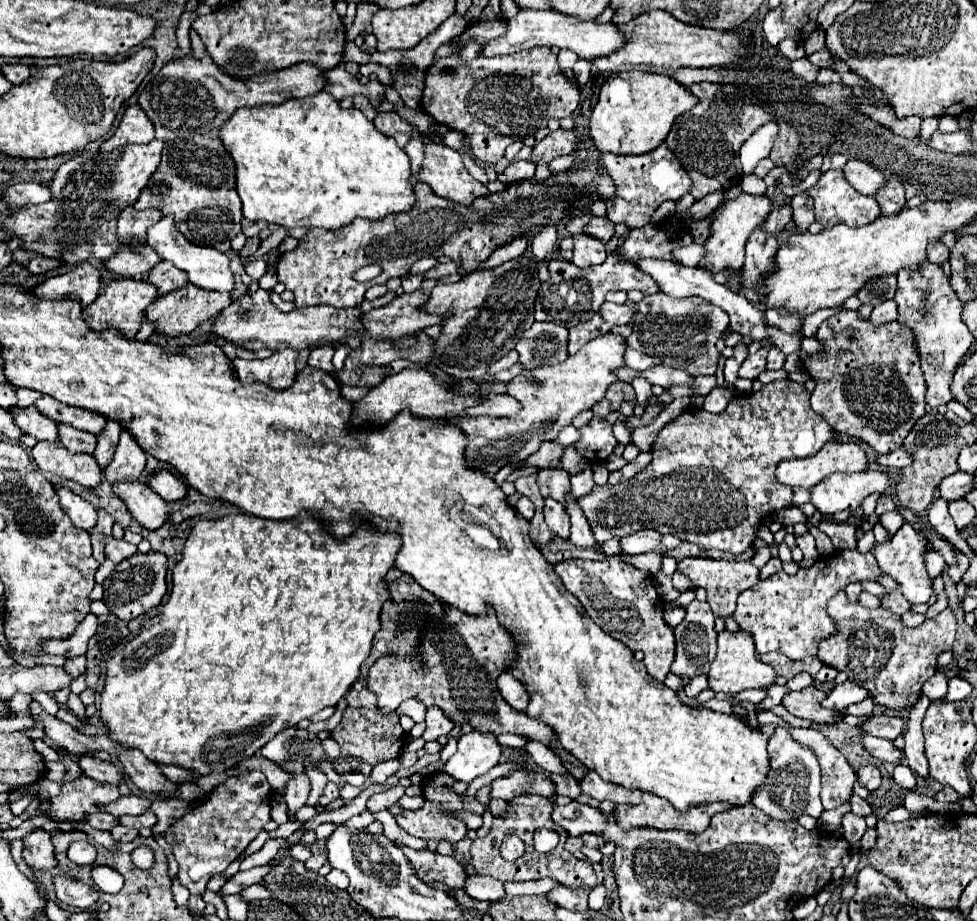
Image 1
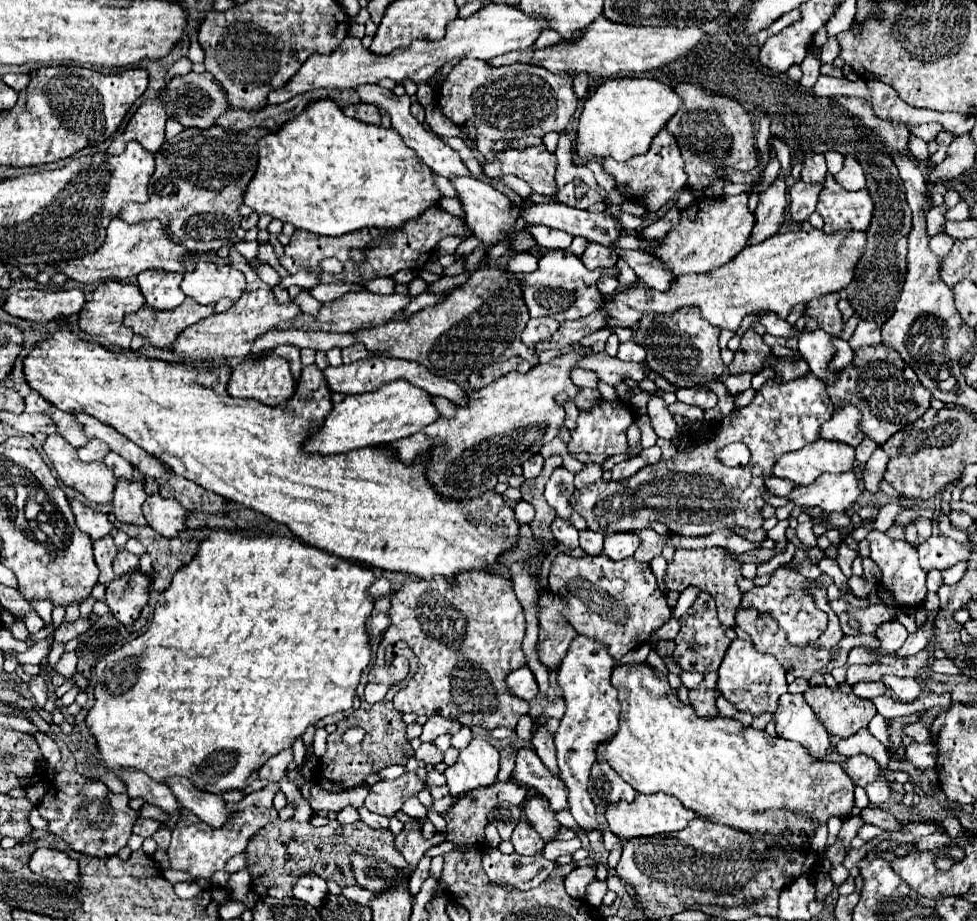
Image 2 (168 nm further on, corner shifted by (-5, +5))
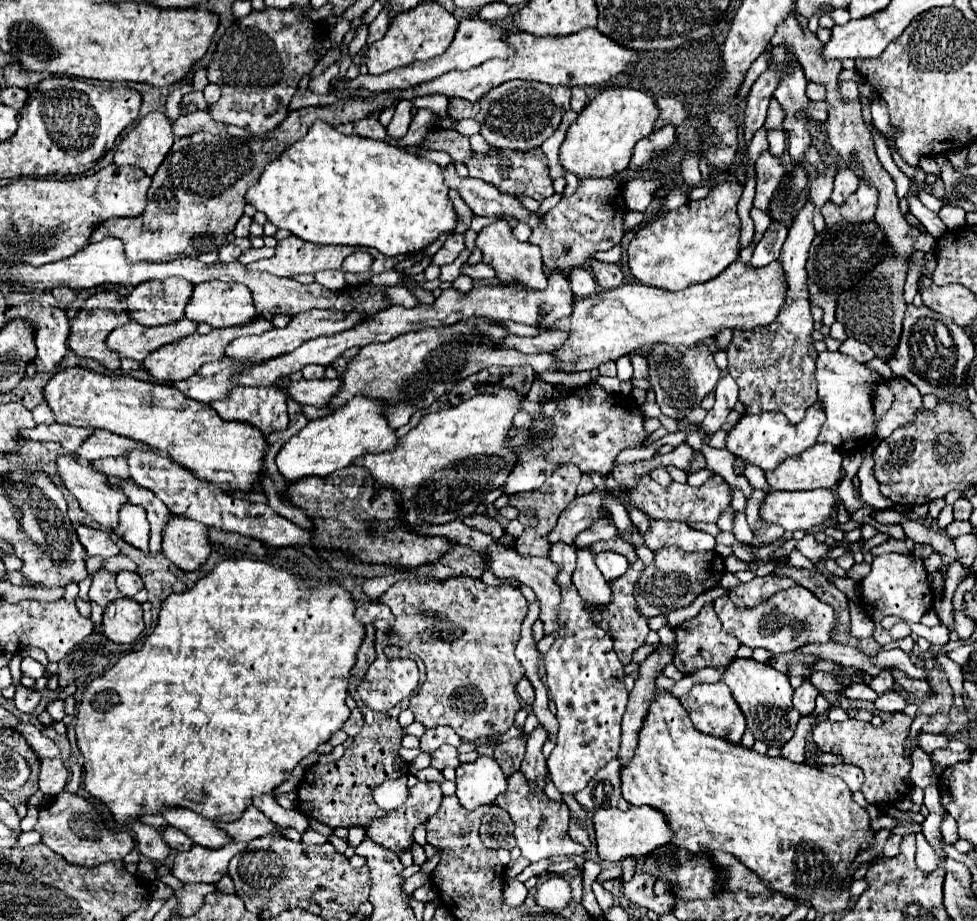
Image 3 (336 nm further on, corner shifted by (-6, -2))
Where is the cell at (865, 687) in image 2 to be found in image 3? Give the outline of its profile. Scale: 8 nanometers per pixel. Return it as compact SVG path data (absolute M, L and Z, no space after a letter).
M888 690L874 700L874 706L880 712L902 712L906 708L906 700L898 692Z

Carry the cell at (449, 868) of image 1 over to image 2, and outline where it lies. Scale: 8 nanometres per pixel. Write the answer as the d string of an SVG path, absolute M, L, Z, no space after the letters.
M269 821L255 837L249 841L247 853L247 867L251 871L251 891L259 897L275 897L275 899L291 899L293 885L301 875L315 873L325 881L335 881L339 887L361 887L351 869L351 849L359 849L363 857L375 857L383 861L391 861L395 867L405 867L403 857L397 853L393 845L395 835L391 831L375 831L367 823L351 823L341 825L331 821L325 827L313 827L311 823L297 823L297 821Z

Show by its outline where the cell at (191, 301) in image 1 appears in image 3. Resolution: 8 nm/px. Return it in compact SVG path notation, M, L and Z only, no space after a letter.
M182 318L172 324L156 326L156 328L144 328L136 320L130 320L128 324L116 328L108 336L108 346L120 352L120 356L124 358L144 360L156 348L176 342L188 334L194 334L196 330L198 330L198 324L188 318Z

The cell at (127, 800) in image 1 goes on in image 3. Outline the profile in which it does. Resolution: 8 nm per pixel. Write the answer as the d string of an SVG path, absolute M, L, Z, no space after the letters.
M164 826L164 828L160 830L160 836L162 836L162 840L164 840L170 848L176 848L176 850L184 850L184 848L190 848L190 846L192 846L192 840L190 840L184 832L176 830L174 826Z

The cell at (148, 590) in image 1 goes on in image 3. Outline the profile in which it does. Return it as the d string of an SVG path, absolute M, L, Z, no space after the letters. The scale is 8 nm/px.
M118 598L104 610L104 634L118 644L134 642L142 630L142 606L134 598Z

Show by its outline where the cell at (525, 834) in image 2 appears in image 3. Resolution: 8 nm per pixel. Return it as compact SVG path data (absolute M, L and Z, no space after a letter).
M514 772L508 776L508 790L496 798L496 804L504 808L514 824L516 824L516 842L518 848L522 850L522 856L530 862L538 862L542 858L552 858L552 856L574 856L574 854L584 854L584 846L574 842L568 834L568 820L570 812L566 804L558 804L550 800L548 796L536 796L530 792L528 782L524 780L522 772Z

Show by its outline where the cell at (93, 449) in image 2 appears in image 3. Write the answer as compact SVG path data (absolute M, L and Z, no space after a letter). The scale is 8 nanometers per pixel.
M102 458L90 462L90 466L98 472L104 472L108 476L118 476L118 478L128 478L128 464L126 458Z

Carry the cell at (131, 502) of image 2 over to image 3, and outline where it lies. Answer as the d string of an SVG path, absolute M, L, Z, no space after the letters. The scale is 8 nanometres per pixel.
M124 504L120 508L120 524L118 524L118 528L114 532L120 534L132 546L140 548L142 552L148 552L150 524L146 520L144 508L134 506L134 504Z

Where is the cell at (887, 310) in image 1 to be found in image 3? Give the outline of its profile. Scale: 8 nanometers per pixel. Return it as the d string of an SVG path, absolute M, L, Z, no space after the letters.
M846 338L846 340L842 342L840 352L842 352L842 354L850 354L854 360L858 360L858 362L862 362L862 364L868 362L868 360L872 360L872 358L876 356L868 344L864 344L864 342L860 342L860 340L852 340L852 338Z

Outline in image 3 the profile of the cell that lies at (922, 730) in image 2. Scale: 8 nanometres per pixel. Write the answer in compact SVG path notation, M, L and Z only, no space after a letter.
M922 732L922 734L918 736L918 744L920 744L920 748L922 748L926 754L932 754L932 752L938 750L938 748L946 748L948 736L946 736L946 734L928 734L928 732Z

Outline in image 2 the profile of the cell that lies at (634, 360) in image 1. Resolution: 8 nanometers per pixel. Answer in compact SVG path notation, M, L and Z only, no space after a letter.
M627 341L627 343L621 343L619 345L619 351L617 351L617 357L621 361L631 361L631 363L641 363L645 361L645 349L641 345L637 345L635 341Z

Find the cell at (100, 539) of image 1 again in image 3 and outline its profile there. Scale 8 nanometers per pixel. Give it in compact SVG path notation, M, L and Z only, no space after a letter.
M100 568L98 572L92 574L92 588L90 588L90 600L100 604L100 606L106 606L108 602L120 598L120 592L116 588L116 574L110 572L110 570L104 570Z

